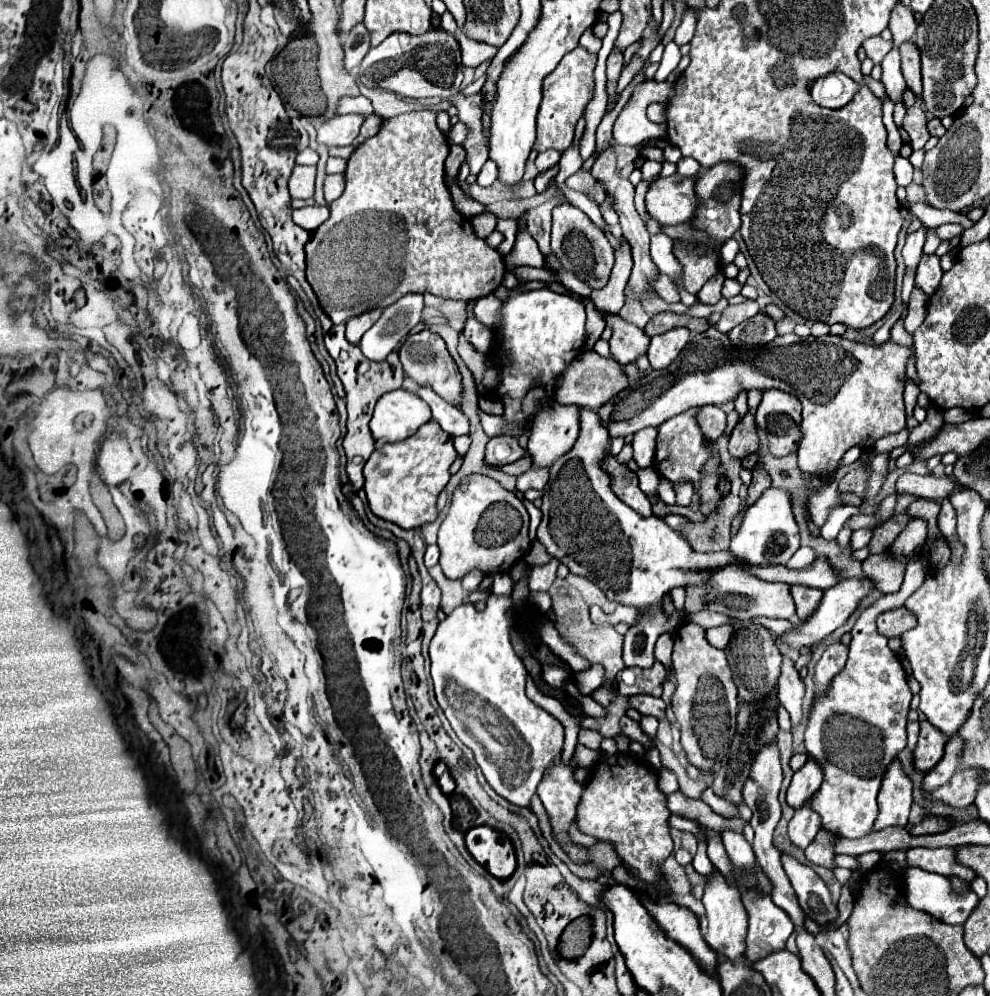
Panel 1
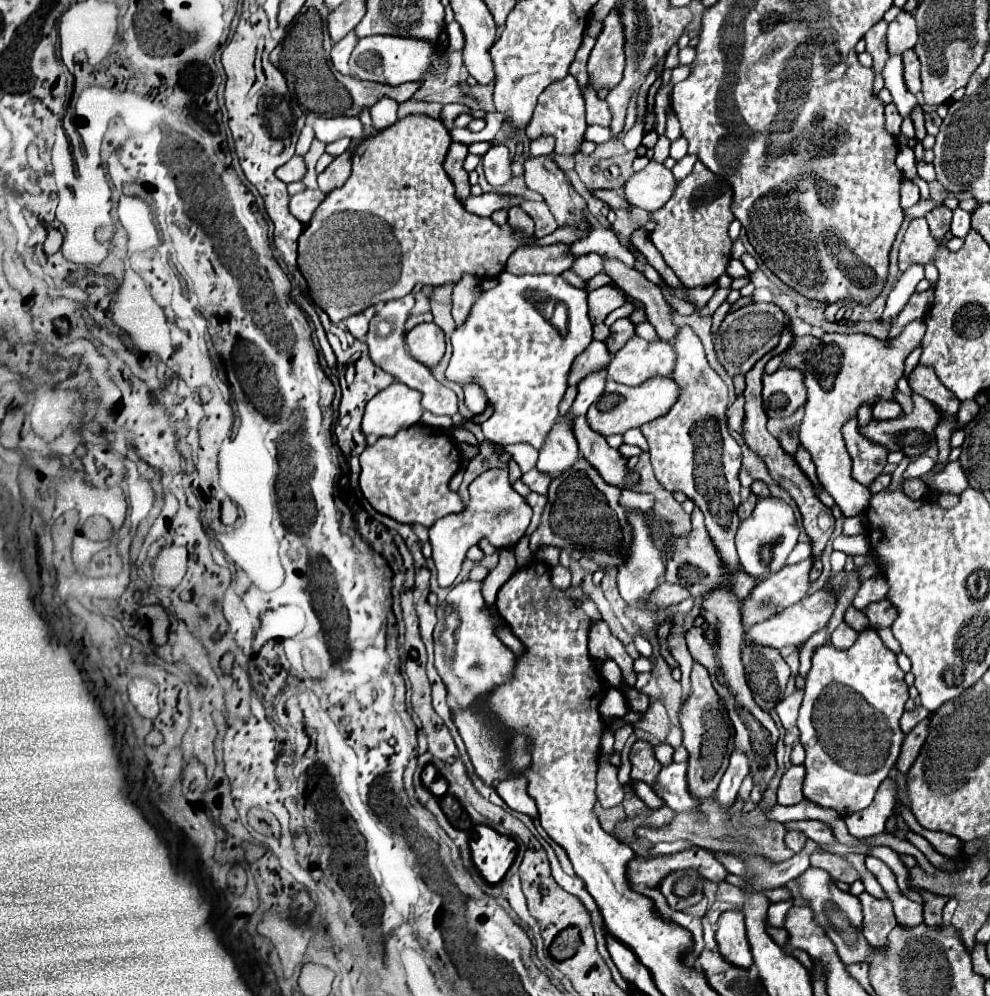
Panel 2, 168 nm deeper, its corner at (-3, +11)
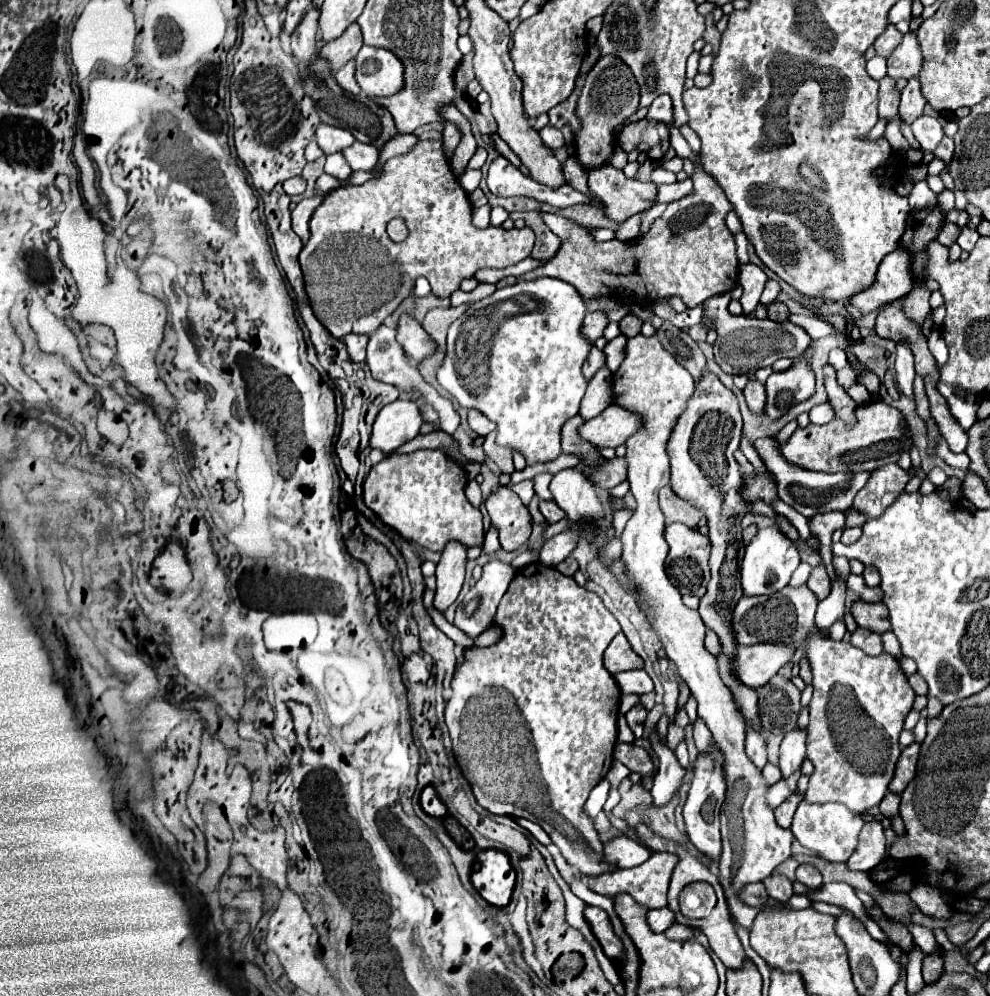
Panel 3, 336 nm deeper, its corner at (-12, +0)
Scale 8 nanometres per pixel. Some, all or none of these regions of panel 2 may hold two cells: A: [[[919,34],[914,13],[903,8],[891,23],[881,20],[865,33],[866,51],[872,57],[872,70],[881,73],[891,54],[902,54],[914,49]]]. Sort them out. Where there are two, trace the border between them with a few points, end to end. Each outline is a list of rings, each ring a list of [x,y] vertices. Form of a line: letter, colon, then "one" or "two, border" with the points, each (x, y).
A: two, border (888, 24), (885, 37), (887, 53), (889, 55)

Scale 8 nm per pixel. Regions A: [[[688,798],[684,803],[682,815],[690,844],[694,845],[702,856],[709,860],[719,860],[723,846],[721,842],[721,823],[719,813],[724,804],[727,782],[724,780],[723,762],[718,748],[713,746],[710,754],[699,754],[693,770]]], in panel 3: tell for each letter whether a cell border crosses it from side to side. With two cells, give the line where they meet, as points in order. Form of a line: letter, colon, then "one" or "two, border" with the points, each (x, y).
A: one

